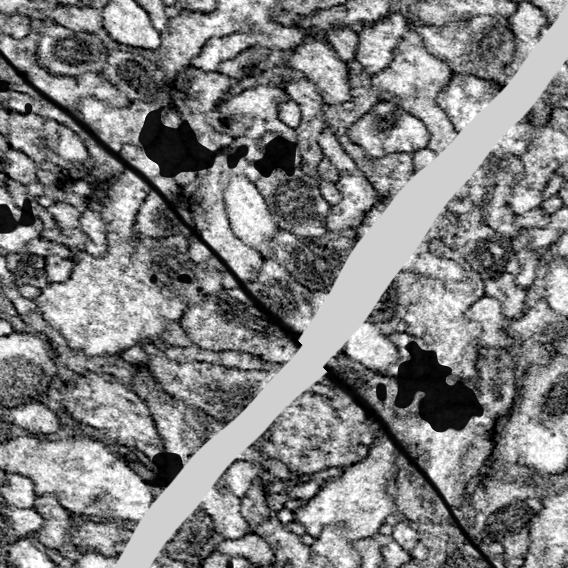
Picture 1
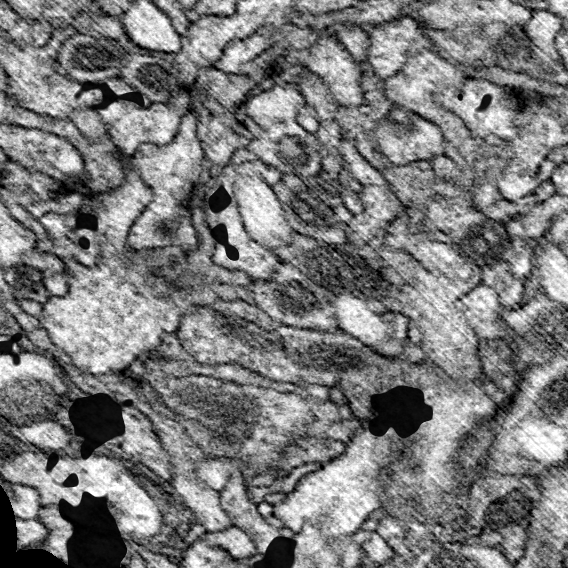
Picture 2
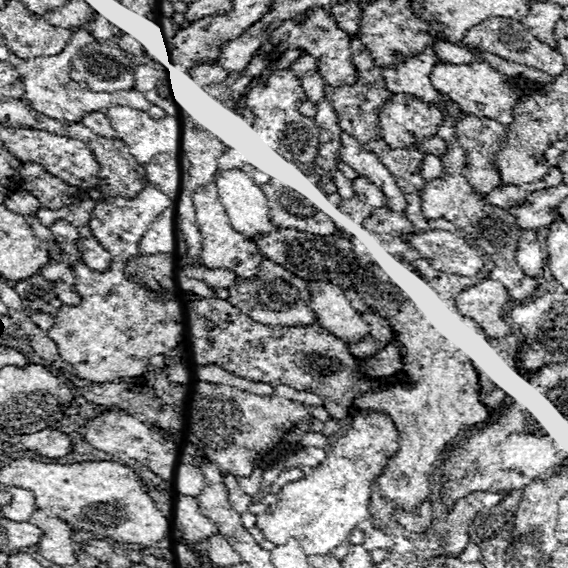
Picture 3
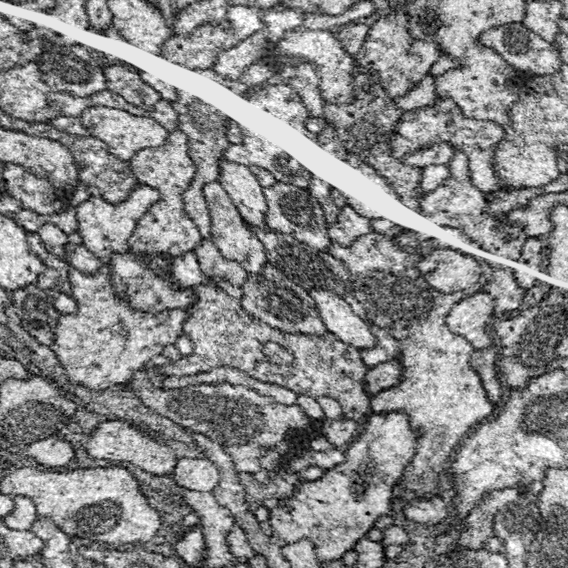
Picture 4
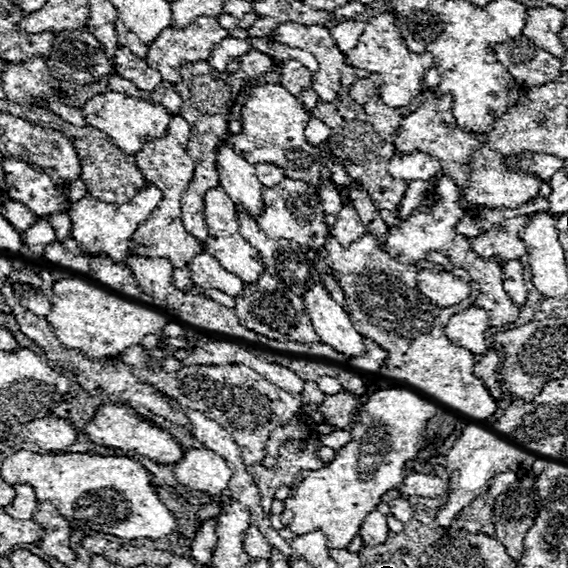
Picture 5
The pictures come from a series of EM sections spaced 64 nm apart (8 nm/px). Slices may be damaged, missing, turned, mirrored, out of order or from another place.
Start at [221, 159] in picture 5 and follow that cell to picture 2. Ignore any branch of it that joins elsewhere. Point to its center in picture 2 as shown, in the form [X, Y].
[260, 209]

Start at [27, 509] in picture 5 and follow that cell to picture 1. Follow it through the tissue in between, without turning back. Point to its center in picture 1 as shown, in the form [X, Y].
[20, 491]

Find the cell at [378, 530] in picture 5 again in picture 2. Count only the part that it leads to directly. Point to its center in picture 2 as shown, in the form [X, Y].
[377, 550]

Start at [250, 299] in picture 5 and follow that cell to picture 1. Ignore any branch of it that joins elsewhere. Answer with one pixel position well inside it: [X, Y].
[273, 298]

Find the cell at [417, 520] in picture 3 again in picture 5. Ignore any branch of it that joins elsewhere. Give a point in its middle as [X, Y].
[414, 485]

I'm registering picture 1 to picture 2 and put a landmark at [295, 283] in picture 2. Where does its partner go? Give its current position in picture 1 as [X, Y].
[275, 281]

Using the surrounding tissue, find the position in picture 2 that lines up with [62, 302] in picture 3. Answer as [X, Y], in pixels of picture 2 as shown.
[51, 292]

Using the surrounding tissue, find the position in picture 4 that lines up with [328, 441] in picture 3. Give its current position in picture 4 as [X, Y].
[346, 446]

